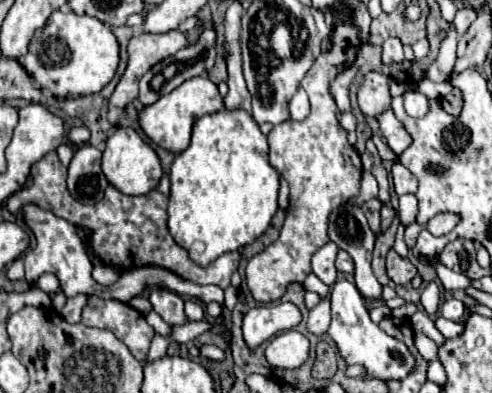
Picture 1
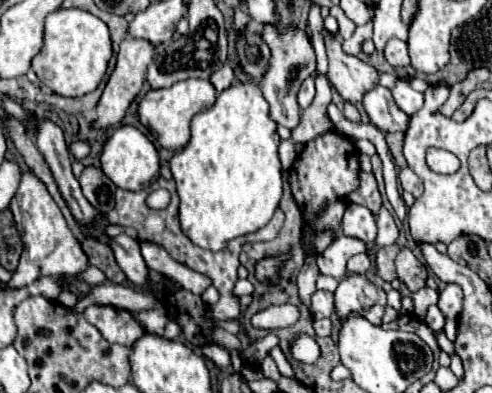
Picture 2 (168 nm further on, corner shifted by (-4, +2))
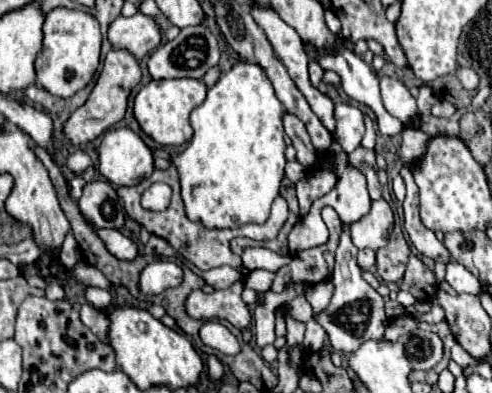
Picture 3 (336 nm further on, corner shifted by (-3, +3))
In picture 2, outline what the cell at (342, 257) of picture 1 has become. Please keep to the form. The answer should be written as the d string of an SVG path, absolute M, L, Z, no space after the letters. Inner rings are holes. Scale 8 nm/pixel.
M356 254L348 260L348 272L350 274L366 274L372 268L372 260L368 254Z

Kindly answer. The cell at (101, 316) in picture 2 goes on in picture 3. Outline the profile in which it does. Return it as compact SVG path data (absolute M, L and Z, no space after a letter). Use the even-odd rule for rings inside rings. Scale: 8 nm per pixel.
M85 303L85 305L81 307L81 321L83 321L83 325L87 325L87 327L89 327L105 345L109 345L107 329L109 329L111 321L109 321L107 313L103 313L103 311L95 309L93 305Z

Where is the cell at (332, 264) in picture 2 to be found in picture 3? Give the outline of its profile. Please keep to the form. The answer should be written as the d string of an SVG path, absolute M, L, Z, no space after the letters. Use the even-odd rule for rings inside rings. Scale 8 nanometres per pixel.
M385 199L373 201L371 211L349 227L351 241L357 249L381 249L387 245L393 229L393 211Z

